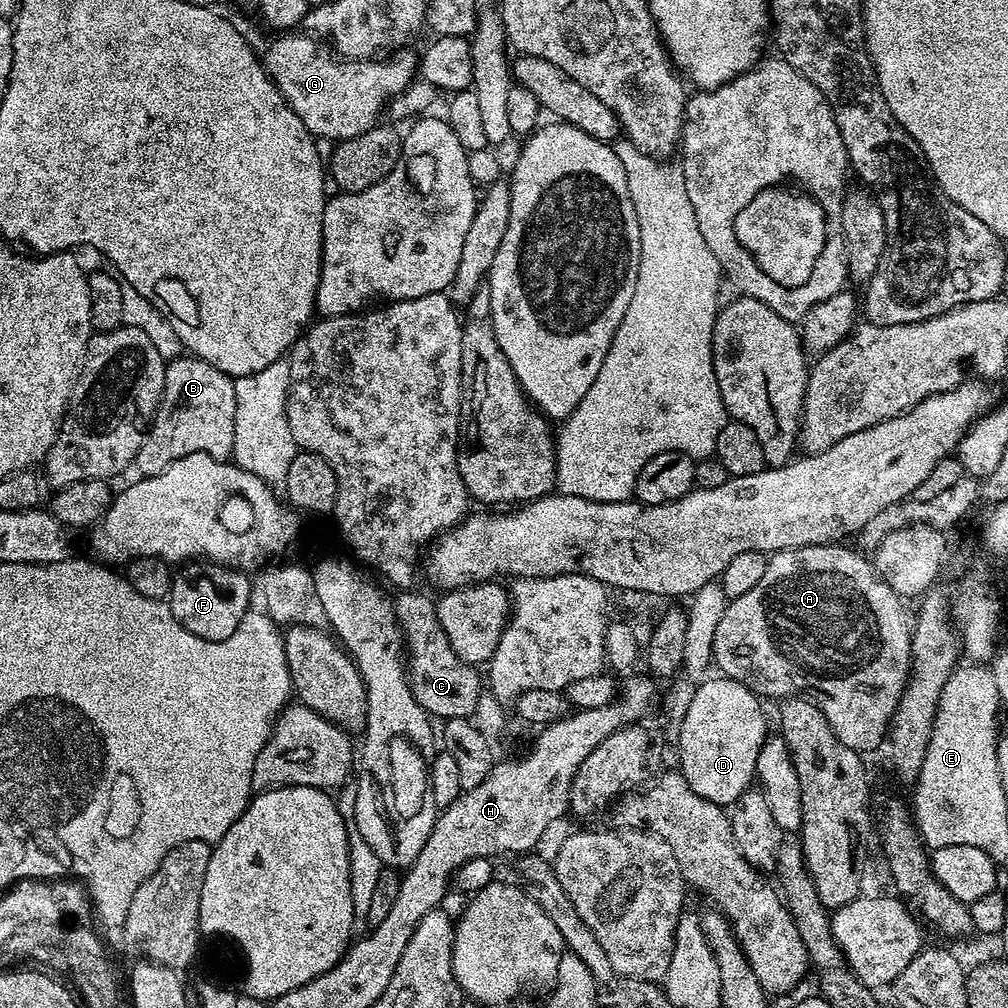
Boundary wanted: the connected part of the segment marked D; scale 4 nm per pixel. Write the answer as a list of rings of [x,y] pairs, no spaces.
[[[706,679],[686,711],[678,743],[678,768],[699,796],[721,806],[732,806],[749,791],[748,783],[753,783],[758,754],[770,729],[755,692],[737,680],[719,679]]]

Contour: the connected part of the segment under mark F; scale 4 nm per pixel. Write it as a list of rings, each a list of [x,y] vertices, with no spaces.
[[[188,562],[183,565],[173,575],[172,589],[167,598],[167,606],[172,612],[172,616],[190,634],[194,634],[203,640],[210,642],[222,642],[238,630],[238,626],[244,621],[244,616],[250,610],[248,604],[252,600],[252,590],[254,594],[254,584],[248,581],[249,573],[244,570],[226,568],[223,564],[214,564],[211,562]]]

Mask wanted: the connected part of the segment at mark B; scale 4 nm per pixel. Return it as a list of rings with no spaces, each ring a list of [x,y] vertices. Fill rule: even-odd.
[[[181,354],[167,361],[164,369],[164,393],[155,405],[156,417],[151,417],[144,441],[134,461],[141,477],[157,476],[178,458],[195,452],[205,452],[215,460],[228,460],[234,446],[235,386],[233,377],[198,360],[191,354]]]

